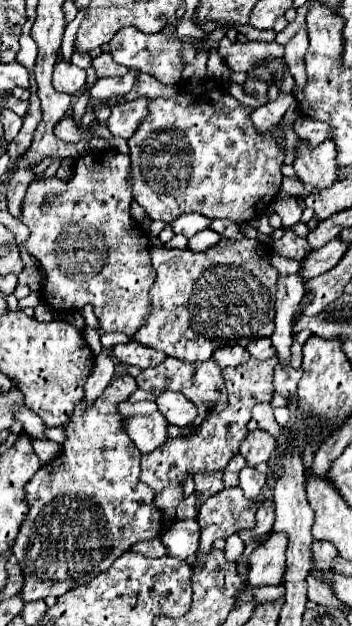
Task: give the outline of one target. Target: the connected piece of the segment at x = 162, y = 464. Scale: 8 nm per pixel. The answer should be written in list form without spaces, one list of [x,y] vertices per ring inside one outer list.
[[[271,357],[265,361],[249,359],[239,367],[227,367],[223,369],[223,379],[229,393],[229,405],[219,415],[213,415],[211,419],[205,419],[197,431],[187,433],[183,437],[167,439],[159,449],[143,455],[141,459],[141,475],[139,479],[151,487],[155,493],[161,493],[169,483],[183,485],[187,475],[199,475],[199,473],[217,473],[223,471],[227,461],[237,455],[239,443],[243,435],[247,435],[247,423],[251,419],[251,409],[259,401],[271,401],[273,397],[273,371],[277,367],[279,359]]]

